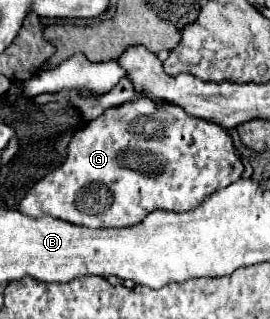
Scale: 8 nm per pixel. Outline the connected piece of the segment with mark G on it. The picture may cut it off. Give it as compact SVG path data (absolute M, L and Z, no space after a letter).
M136 96L116 108L108 108L102 116L80 128L68 144L64 162L28 190L18 210L28 218L52 216L86 228L122 228L142 222L152 210L196 210L216 190L238 182L242 172L244 164L226 128L216 122L190 118L180 106L156 104L146 96Z

